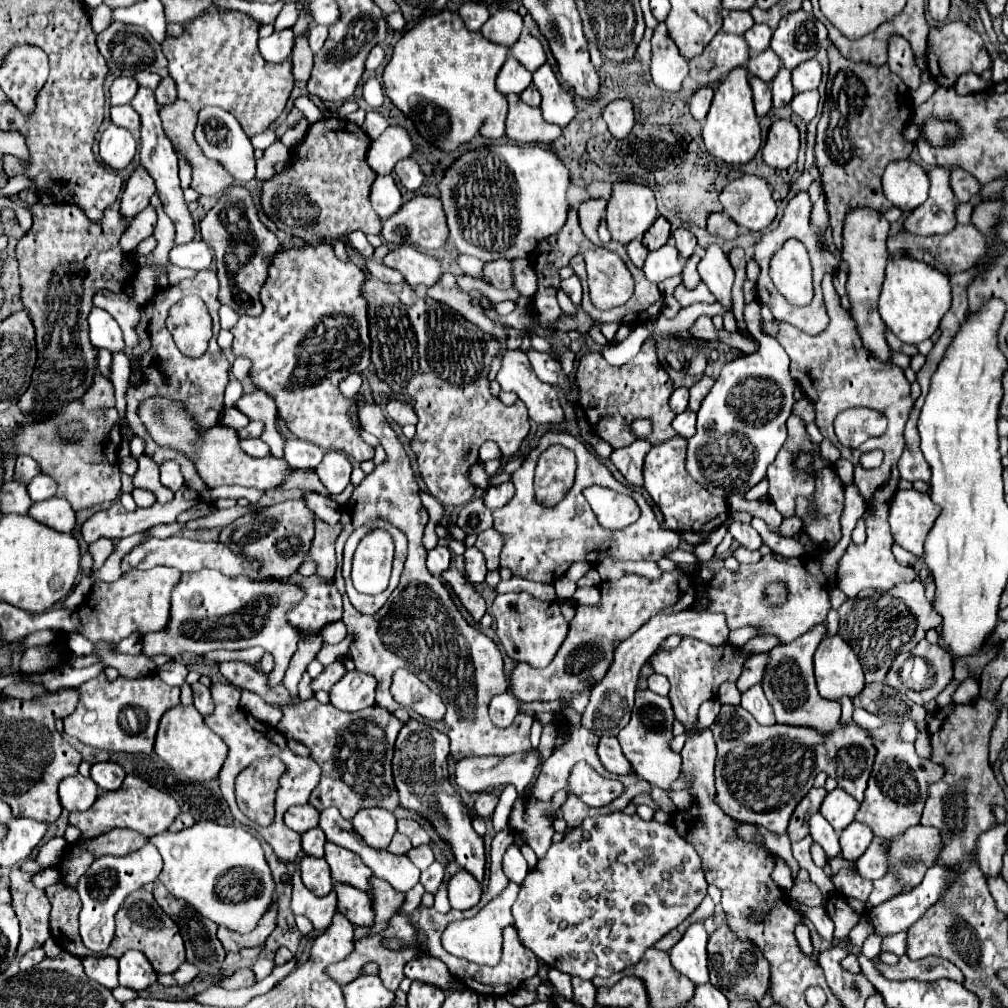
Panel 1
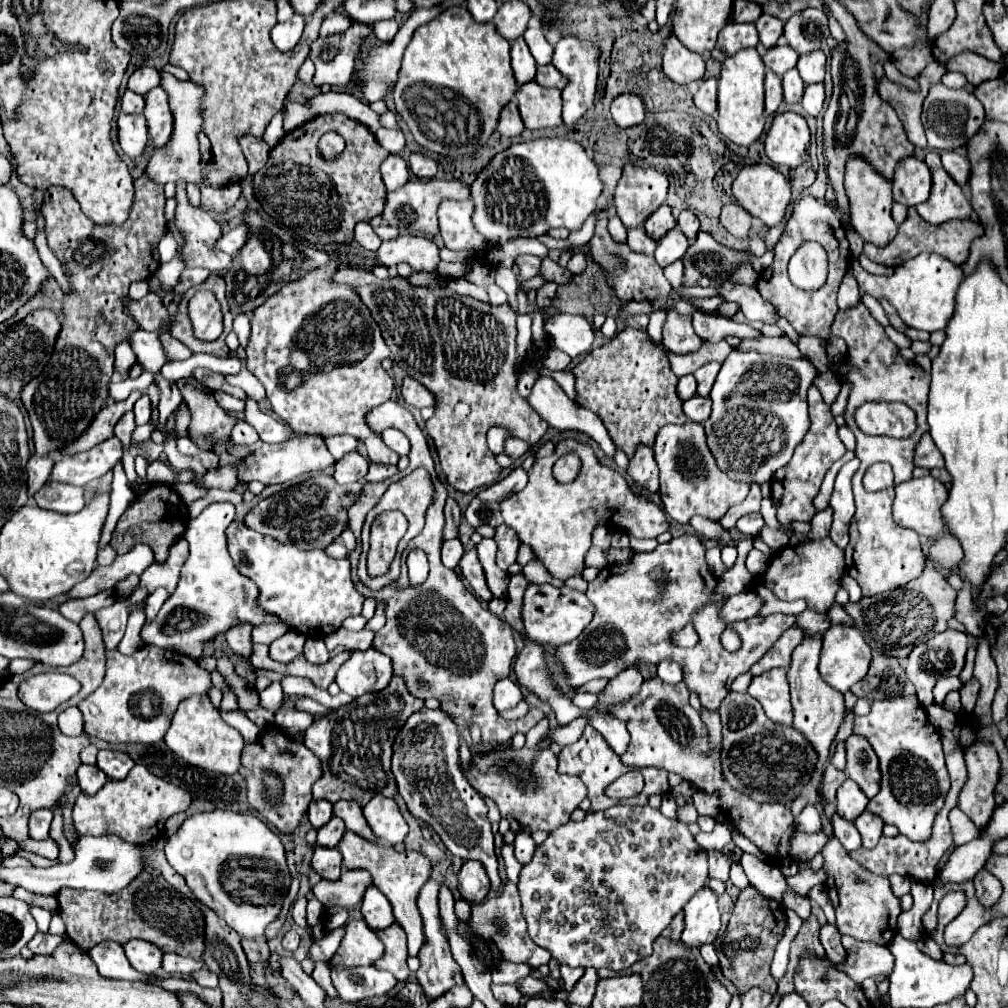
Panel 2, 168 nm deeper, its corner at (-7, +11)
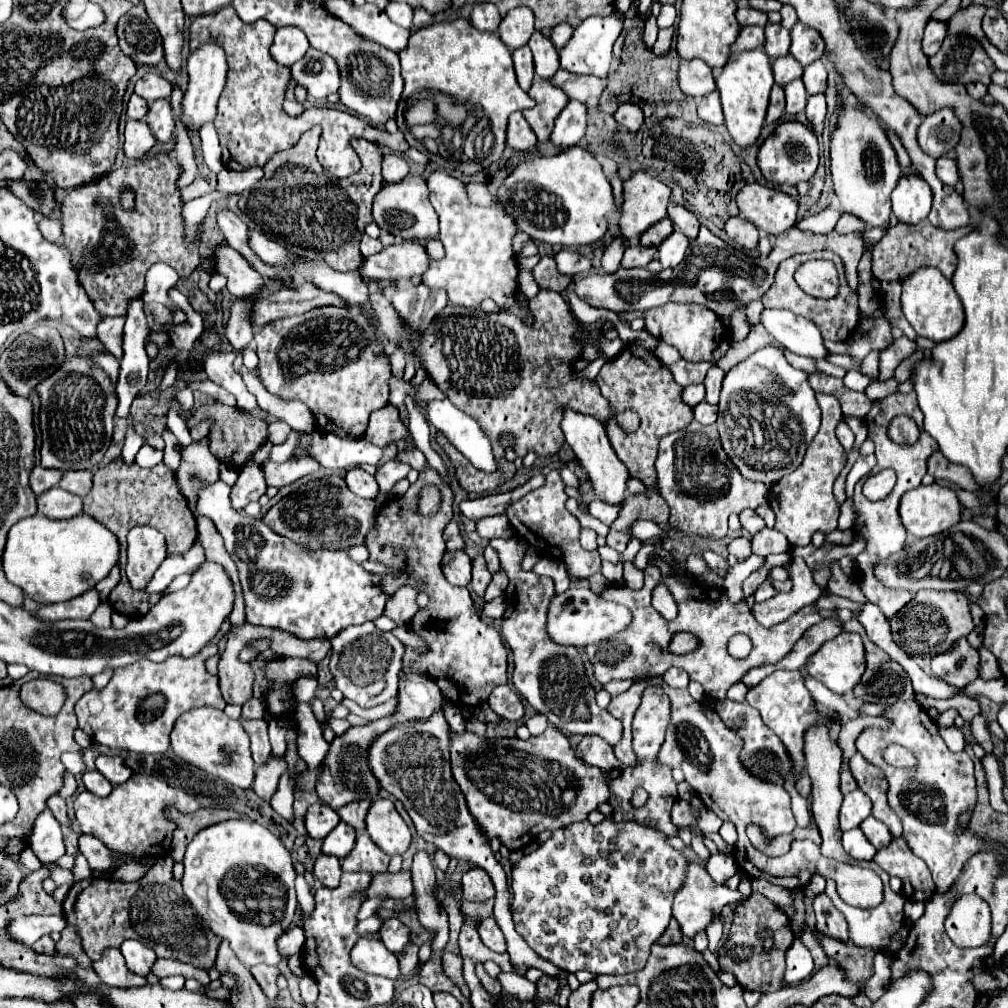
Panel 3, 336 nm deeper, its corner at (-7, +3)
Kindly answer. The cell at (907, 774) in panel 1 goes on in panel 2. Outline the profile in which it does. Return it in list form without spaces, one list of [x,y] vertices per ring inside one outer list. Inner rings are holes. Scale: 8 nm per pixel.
[[[899,696],[889,700],[875,700],[867,716],[857,716],[853,734],[859,732],[869,740],[881,764],[881,792],[867,804],[867,810],[881,816],[899,828],[903,836],[913,842],[931,838],[931,828],[937,812],[945,804],[951,788],[951,778],[945,766],[945,754],[939,732],[929,724],[927,712],[917,696]]]

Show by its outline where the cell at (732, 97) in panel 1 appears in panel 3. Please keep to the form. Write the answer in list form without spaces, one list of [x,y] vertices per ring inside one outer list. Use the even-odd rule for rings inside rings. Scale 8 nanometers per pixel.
[[[761,48],[751,50],[751,52],[731,54],[725,68],[715,78],[715,82],[717,82],[717,90],[721,94],[725,126],[729,130],[731,138],[741,148],[755,144],[755,140],[759,138],[761,126],[765,122],[765,110],[767,110],[767,102],[769,102],[769,92],[771,92],[771,86],[775,84],[769,56]]]

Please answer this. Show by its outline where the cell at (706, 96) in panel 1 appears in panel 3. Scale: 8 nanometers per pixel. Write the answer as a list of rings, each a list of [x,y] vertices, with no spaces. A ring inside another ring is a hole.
[[[711,92],[703,98],[697,100],[697,110],[699,110],[699,118],[703,118],[705,122],[719,126],[723,124],[723,112],[721,112],[721,104],[719,104],[719,92]]]

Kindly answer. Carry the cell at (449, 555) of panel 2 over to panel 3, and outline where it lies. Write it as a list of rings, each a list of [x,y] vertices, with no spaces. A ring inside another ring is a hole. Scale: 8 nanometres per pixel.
[[[465,550],[445,552],[443,556],[443,574],[453,586],[467,586],[471,580],[471,558],[465,554]]]

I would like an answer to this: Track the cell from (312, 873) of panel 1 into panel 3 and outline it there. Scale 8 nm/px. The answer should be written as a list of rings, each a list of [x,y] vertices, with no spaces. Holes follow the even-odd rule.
[[[321,854],[315,860],[315,868],[313,868],[315,878],[327,886],[327,888],[337,888],[339,878],[341,878],[341,862],[337,856],[325,856]]]

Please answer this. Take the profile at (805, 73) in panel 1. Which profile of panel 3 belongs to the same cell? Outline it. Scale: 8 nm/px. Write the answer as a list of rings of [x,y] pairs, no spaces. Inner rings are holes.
[[[815,60],[813,64],[805,66],[801,78],[803,78],[805,90],[807,90],[809,96],[825,92],[825,88],[827,88],[827,70],[825,70],[825,66],[823,66],[821,60]]]

